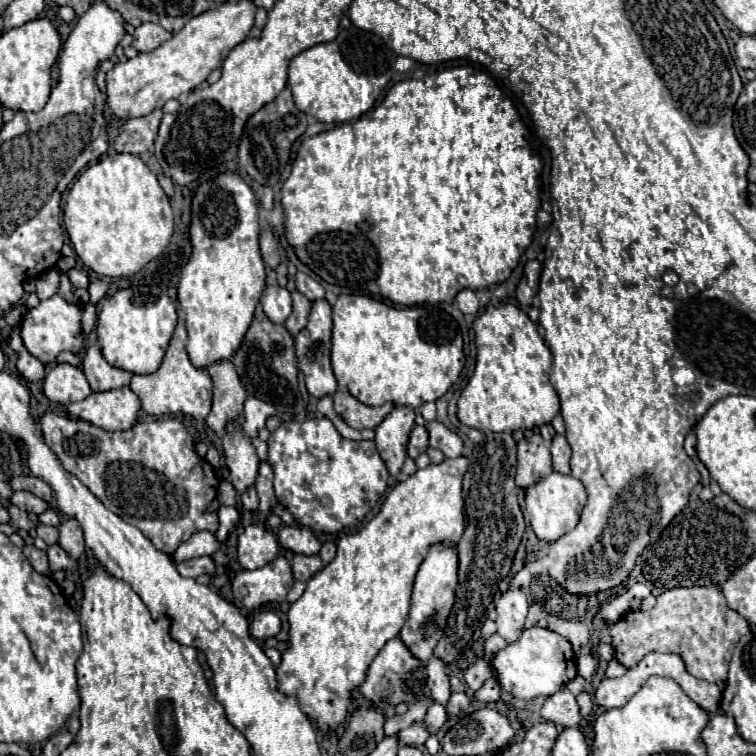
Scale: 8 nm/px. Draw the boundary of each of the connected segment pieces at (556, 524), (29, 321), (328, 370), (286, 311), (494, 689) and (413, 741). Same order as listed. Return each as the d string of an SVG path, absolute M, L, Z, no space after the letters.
M552 471L548 477L538 481L534 487L526 489L526 499L524 499L526 513L536 537L546 543L552 543L552 541L558 541L564 533L570 533L578 525L586 499L588 497L586 497L584 485L578 479L570 475L560 475L556 471Z
M54 295L46 301L40 301L38 307L28 309L26 315L22 317L20 329L22 329L22 339L26 349L40 359L42 363L54 363L58 353L62 351L70 351L74 355L78 355L84 347L86 347L86 333L82 331L82 307L76 303L68 303L64 301L60 295Z
M322 299L322 301L312 303L312 313L310 313L308 325L296 335L298 369L306 377L308 393L316 399L322 399L326 395L334 395L338 389L338 383L336 383L332 367L330 367L330 335L332 335L332 307L326 299Z
M266 287L262 307L272 323L284 323L292 313L292 297L284 287Z
M488 679L484 683L484 687L480 691L476 691L476 697L484 703L496 703L500 699L500 691L498 691L498 683L494 679Z
M418 721L418 723L412 723L408 729L400 731L396 737L402 745L422 745L422 743L428 741L430 731L426 729L424 721Z

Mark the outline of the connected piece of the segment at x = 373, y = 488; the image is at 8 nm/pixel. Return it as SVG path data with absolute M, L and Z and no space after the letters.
M326 417L308 419L304 423L282 421L268 439L268 465L274 471L274 493L278 503L292 513L298 525L330 535L354 529L388 487L388 469L376 451L376 443L344 439Z

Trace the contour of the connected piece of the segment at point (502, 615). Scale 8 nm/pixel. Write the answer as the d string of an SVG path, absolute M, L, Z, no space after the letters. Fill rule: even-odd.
M508 589L496 603L496 611L498 635L502 635L506 643L516 643L520 639L520 633L524 631L524 621L528 613L526 595L520 589Z

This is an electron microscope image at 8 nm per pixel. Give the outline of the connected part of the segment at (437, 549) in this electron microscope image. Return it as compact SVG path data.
M436 543L430 547L426 559L422 561L416 581L414 581L414 593L412 593L412 605L410 605L410 615L408 621L404 623L400 631L400 639L406 643L406 647L424 663L432 657L432 651L436 643L440 641L446 619L452 611L454 605L454 593L458 585L458 557L456 557L456 547Z

